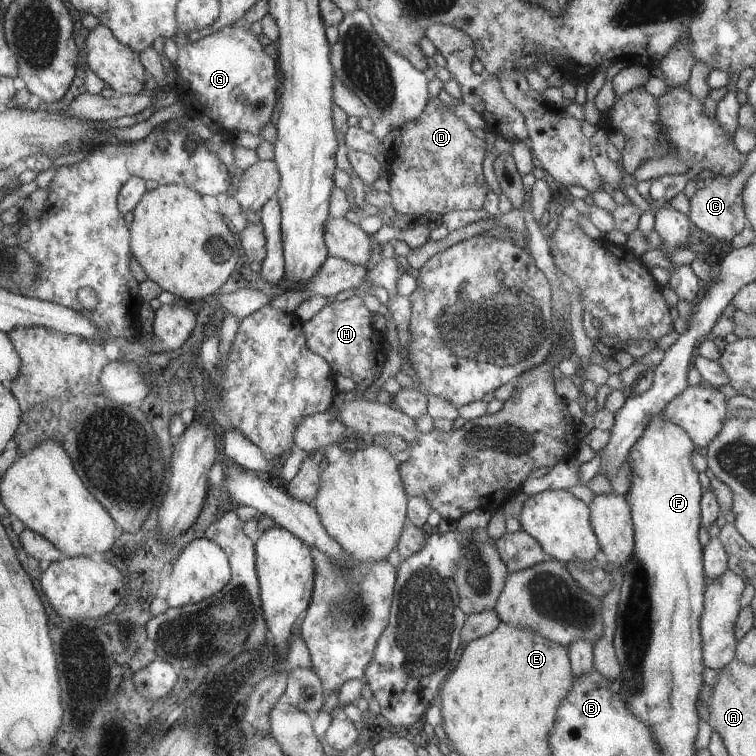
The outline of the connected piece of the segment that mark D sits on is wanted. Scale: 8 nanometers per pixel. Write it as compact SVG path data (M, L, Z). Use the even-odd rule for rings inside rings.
M438 96L429 98L427 106L417 120L407 121L401 128L402 144L387 152L389 168L386 178L390 182L391 206L397 214L412 216L418 220L425 214L444 216L451 211L474 210L482 213L482 204L488 194L488 184L482 176L482 160L486 142L478 140L474 132L458 118L453 110L441 102Z

